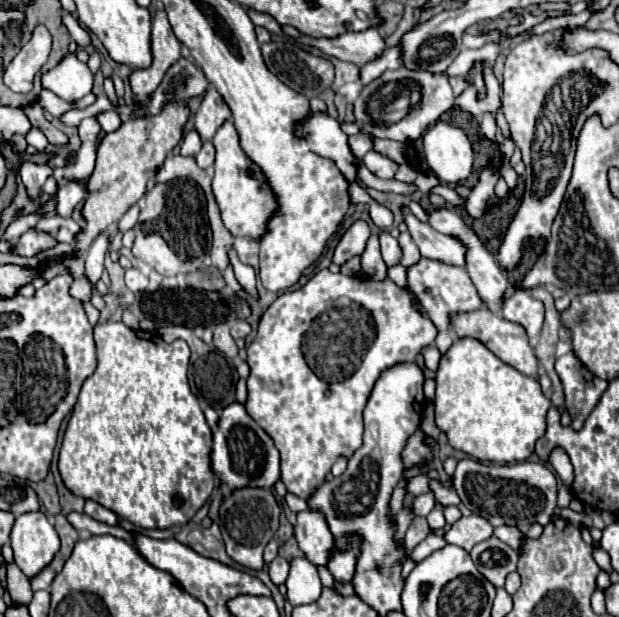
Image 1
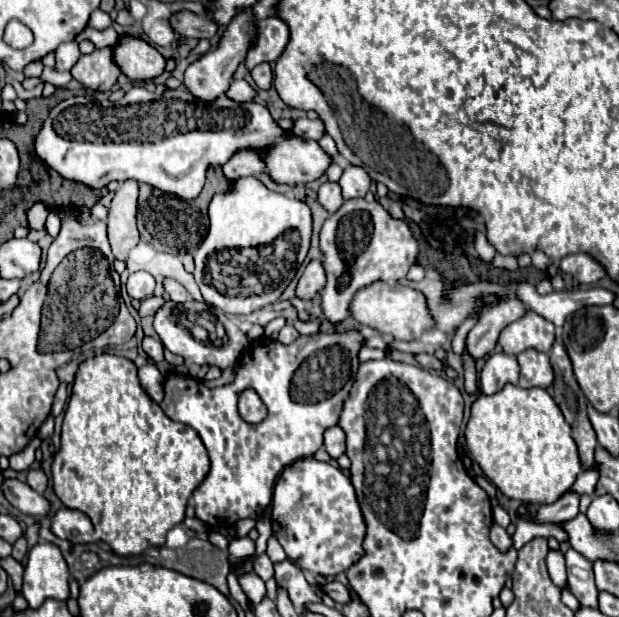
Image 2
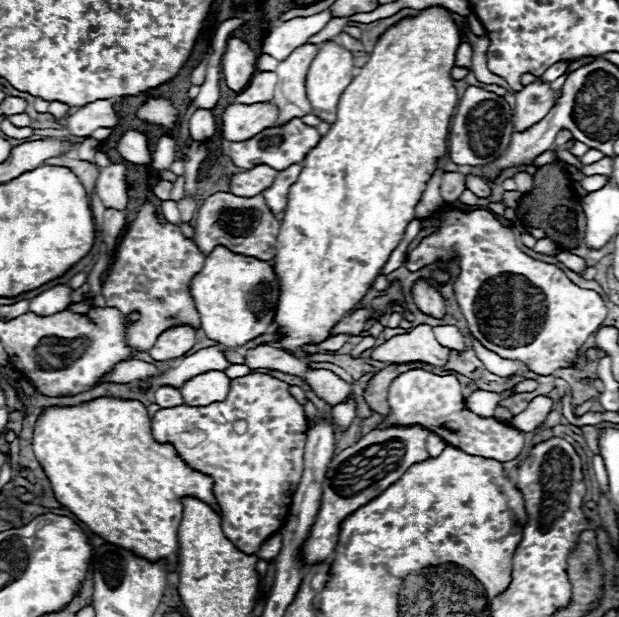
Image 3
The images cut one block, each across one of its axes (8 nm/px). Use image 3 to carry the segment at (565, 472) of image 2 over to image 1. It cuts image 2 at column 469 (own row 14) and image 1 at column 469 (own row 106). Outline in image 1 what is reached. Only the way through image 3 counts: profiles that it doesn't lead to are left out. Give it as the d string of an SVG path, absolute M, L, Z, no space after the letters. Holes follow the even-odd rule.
M456 338L446 354L442 354L436 370L436 400L434 400L434 420L436 426L448 436L452 448L480 462L524 462L532 452L534 444L546 432L546 412L550 400L542 394L536 378L530 378L516 368L508 366L496 358L480 340L476 338Z

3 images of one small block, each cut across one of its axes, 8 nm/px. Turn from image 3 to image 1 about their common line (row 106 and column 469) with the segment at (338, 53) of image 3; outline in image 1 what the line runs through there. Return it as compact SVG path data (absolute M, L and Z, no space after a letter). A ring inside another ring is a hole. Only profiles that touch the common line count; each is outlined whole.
M482 306L480 310L472 310L472 312L464 312L464 314L456 314L454 322L452 322L452 330L464 338L476 338L480 340L492 354L496 354L502 362L514 366L516 370L520 370L526 376L538 378L538 358L534 354L534 348L528 344L528 334L526 330L516 324L516 322L508 322L506 318L502 318L500 314L492 314L492 310L488 310L486 306Z

